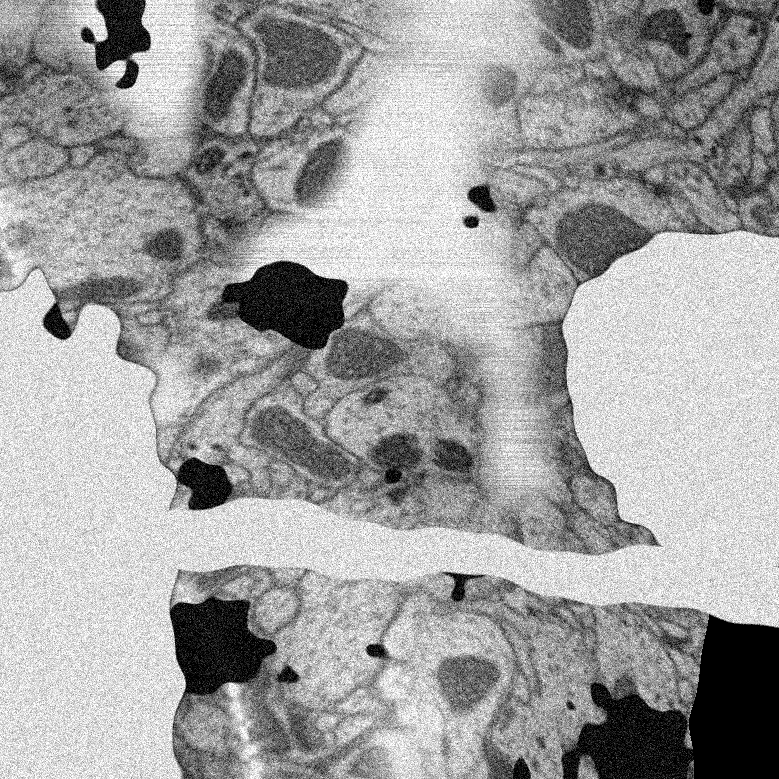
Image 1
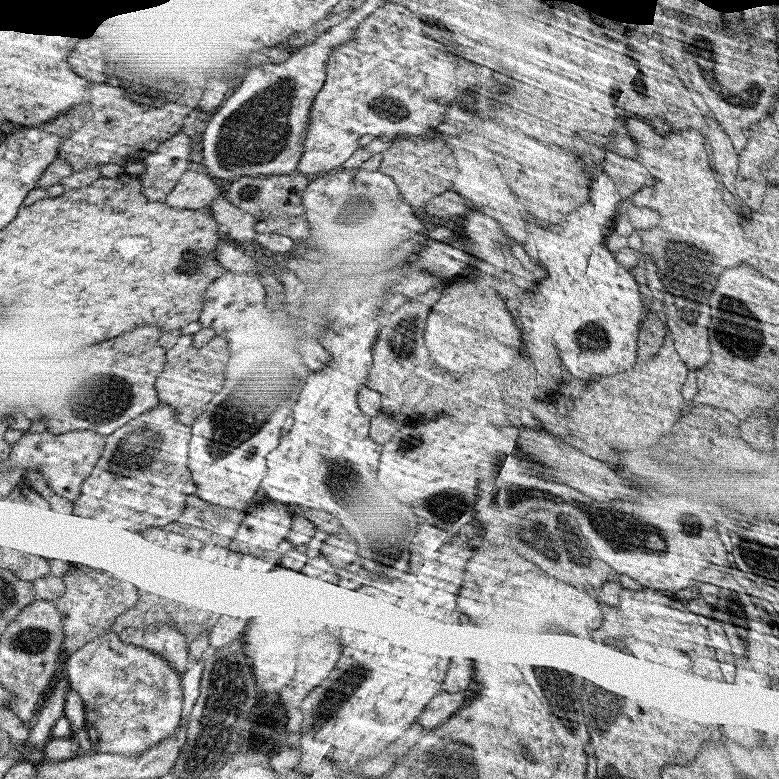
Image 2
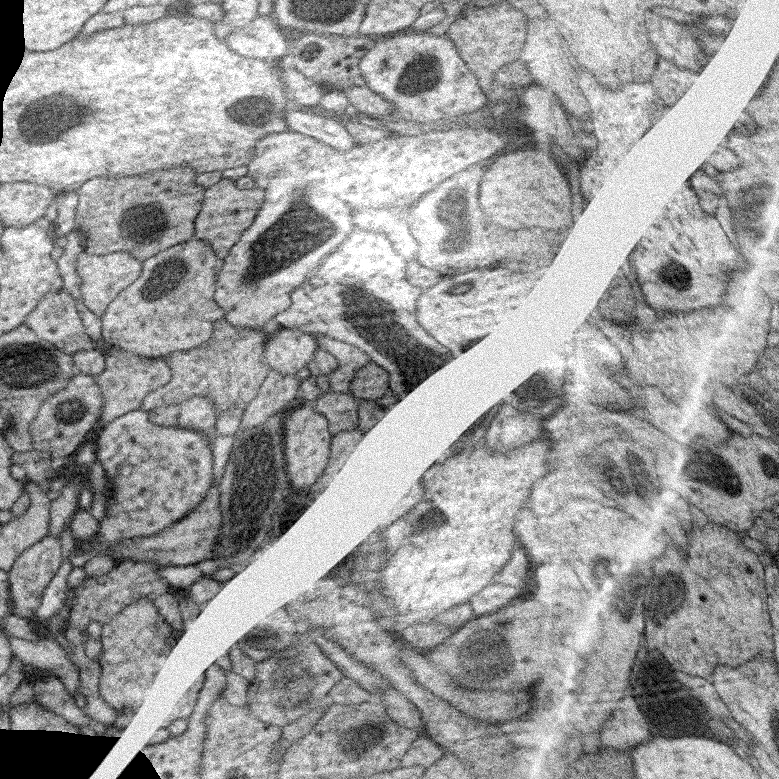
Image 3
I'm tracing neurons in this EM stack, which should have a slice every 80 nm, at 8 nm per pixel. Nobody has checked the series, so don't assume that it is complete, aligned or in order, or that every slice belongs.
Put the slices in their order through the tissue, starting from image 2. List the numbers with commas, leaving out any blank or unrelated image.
2, 3, 1

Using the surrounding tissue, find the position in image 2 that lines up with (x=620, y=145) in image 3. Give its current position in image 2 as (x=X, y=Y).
(x=561, y=273)

